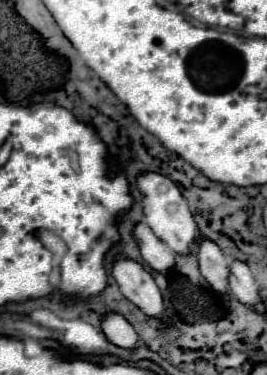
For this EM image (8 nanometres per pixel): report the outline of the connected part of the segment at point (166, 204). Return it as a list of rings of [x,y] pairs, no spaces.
[[[147,173],[147,175],[141,175],[137,179],[137,187],[139,191],[143,193],[143,209],[145,209],[145,223],[153,229],[153,233],[165,241],[169,245],[169,249],[173,253],[179,253],[179,255],[187,255],[191,253],[191,247],[193,247],[193,241],[199,237],[199,229],[197,229],[197,223],[189,211],[189,205],[187,201],[183,199],[181,191],[177,189],[177,185],[163,177],[163,175],[157,175],[157,173]]]

